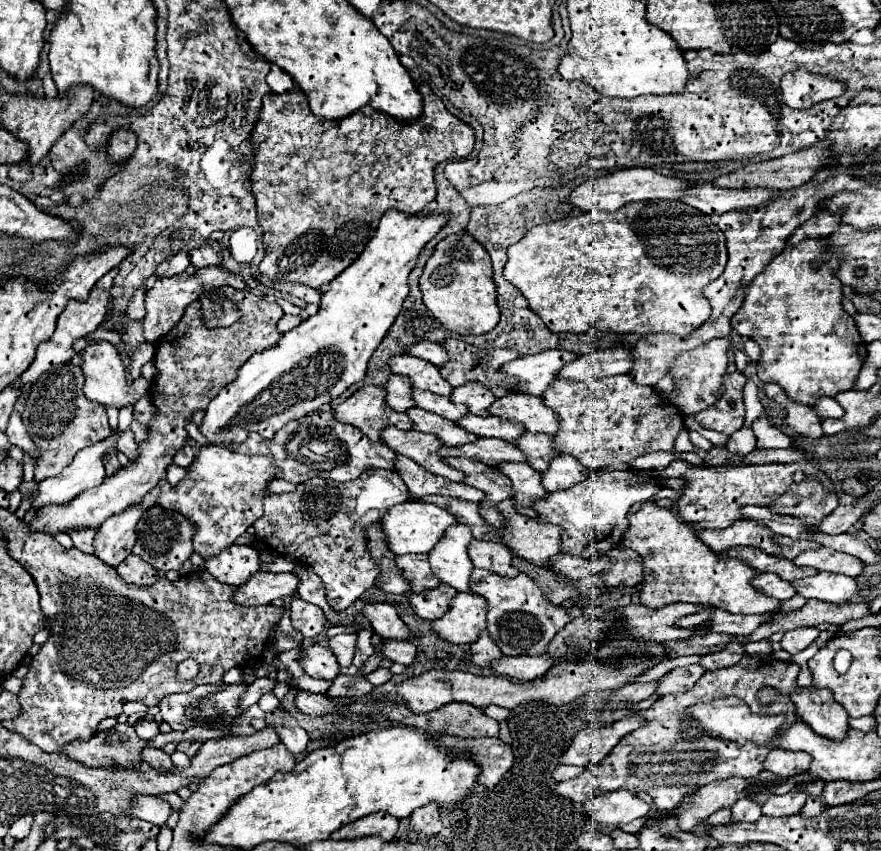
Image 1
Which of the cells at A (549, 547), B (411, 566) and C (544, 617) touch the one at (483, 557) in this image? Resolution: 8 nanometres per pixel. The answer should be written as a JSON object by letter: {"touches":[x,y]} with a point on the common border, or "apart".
{"A":{"touches":[508,548]},"B":"apart","C":{"touches":[496,573]}}

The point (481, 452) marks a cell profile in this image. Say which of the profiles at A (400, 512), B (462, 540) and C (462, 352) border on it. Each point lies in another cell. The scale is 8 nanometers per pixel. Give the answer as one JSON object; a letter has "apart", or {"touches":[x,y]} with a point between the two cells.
{"A":"apart","B":"apart","C":"apart"}

